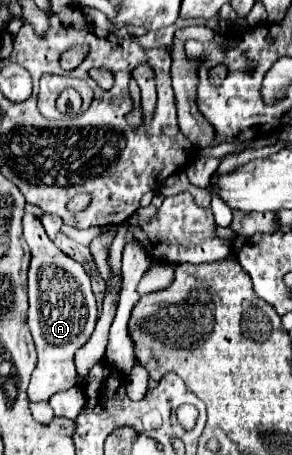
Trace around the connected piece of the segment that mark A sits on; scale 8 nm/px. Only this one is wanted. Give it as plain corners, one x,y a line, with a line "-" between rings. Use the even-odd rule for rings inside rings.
25,214
23,228
33,254
29,266
29,328
39,356
27,396
31,402
41,402
77,384
73,354
91,338
97,324
97,306
87,272
47,238
39,218

